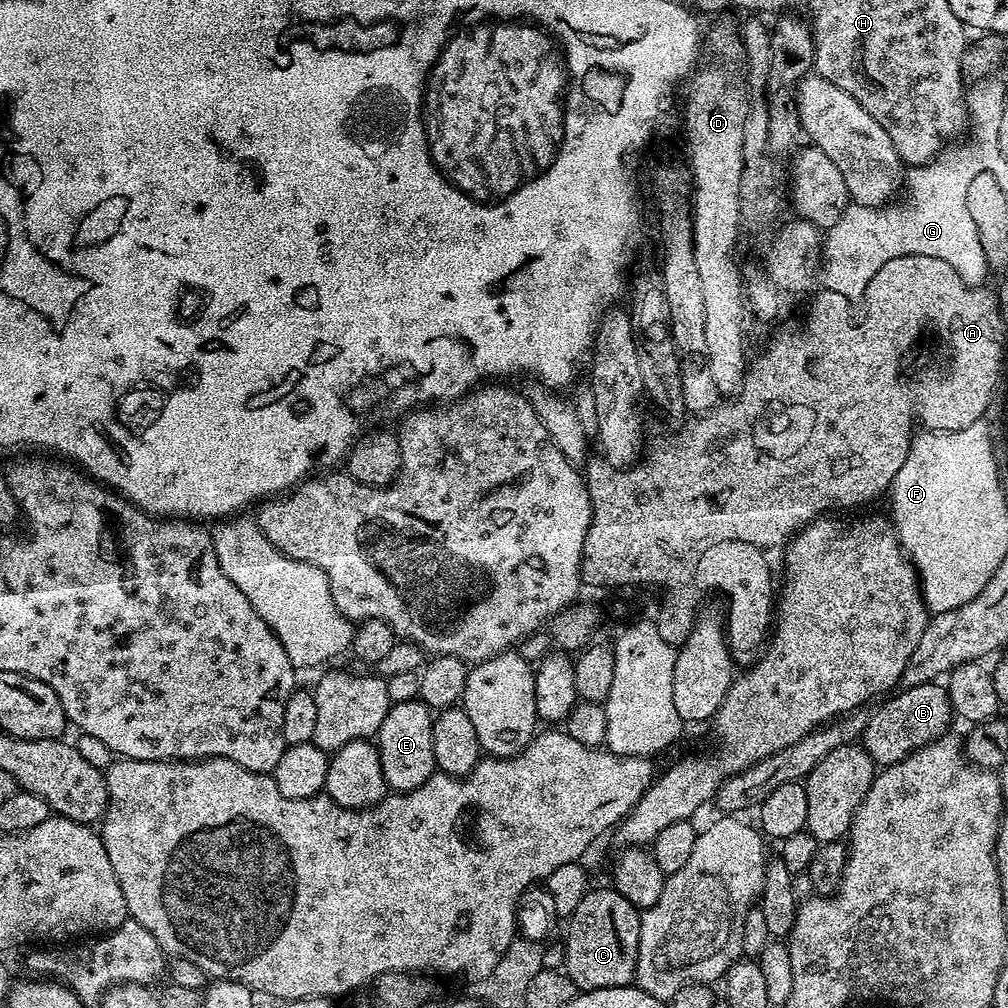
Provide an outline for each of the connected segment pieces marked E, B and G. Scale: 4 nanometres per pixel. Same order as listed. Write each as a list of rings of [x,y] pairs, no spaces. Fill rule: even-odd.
[[[419,698],[392,704],[386,718],[382,718],[382,726],[376,731],[374,743],[380,749],[384,783],[393,793],[403,794],[414,790],[422,786],[422,782],[429,780],[433,772],[437,771],[433,719],[433,709]]]
[[[936,682],[913,688],[901,687],[871,709],[864,727],[862,747],[878,766],[897,764],[905,760],[911,752],[916,752],[945,735],[949,731],[948,723],[951,720],[954,720],[954,713],[947,687]]]
[[[925,164],[911,165],[902,176],[904,188],[910,191],[911,198],[902,206],[888,204],[875,207],[876,216],[876,268],[882,272],[888,265],[895,263],[898,257],[924,256],[940,258],[956,272],[964,264],[980,266],[990,264],[982,250],[976,225],[966,207],[965,190],[973,176],[958,176],[958,180],[946,180],[944,188],[940,182],[940,164],[936,168],[927,168]]]

